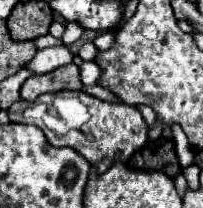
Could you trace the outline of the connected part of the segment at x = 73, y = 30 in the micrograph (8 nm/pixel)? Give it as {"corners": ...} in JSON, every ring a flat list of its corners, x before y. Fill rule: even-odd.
{"corners":[[70,21,70,23,66,23,66,33,62,37,62,43,64,45,74,43,74,41,78,41,82,37,82,33,84,33,84,27,80,23,76,23,76,21]]}

